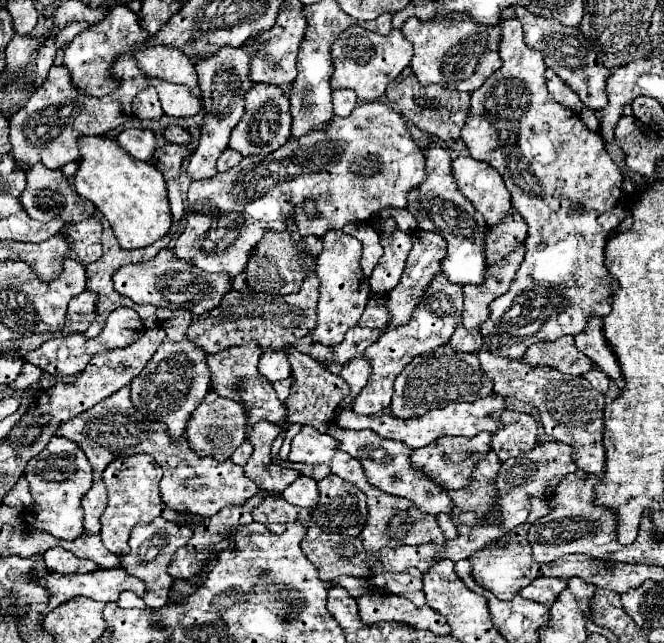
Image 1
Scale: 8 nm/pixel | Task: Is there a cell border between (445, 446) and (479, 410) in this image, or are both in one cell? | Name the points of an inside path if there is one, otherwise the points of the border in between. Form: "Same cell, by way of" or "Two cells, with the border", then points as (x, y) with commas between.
Two cells, with the border (411, 450), (426, 447), (426, 445), (430, 445), (430, 443), (433, 443), (440, 437), (462, 436), (472, 438), (482, 431), (489, 431), (492, 434)

